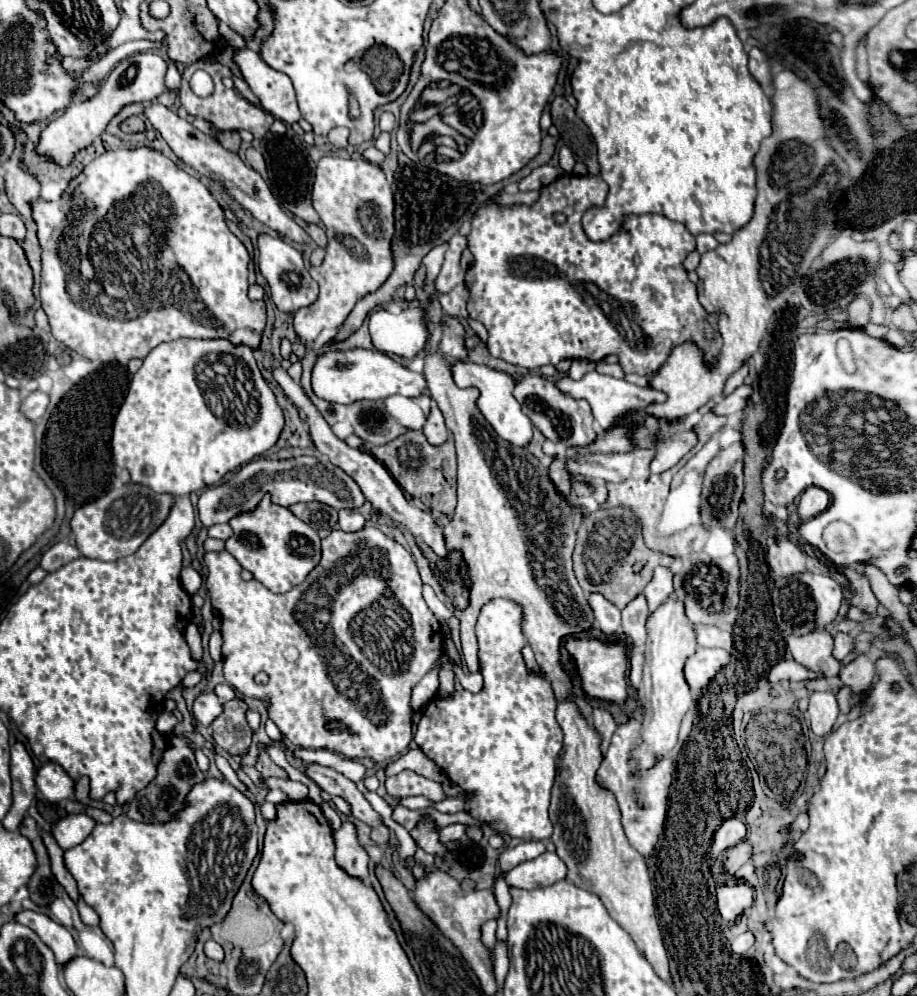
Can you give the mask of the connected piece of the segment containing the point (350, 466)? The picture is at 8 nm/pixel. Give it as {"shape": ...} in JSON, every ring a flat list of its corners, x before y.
{"shape":[[278,363,274,365,274,371,272,371,272,373,274,373,274,379,278,381,278,385,284,389,284,393,290,397,290,401,306,415,306,425,308,425,308,429,310,429,310,437,312,437,316,449,318,449,324,457,328,457,328,461,330,461,332,465,340,467,344,473,348,473,348,475,360,485,364,497,372,503,372,509,374,509,378,515,384,515,384,517,390,517,390,519,396,521,396,523,402,523,416,539,422,539,436,555,442,555,442,557,450,555,450,549,448,549,446,543,444,543,442,527,438,527,438,525,434,523,434,519,432,519,432,515,430,515,428,511,418,509,416,505,412,505,412,503,404,497,404,493,402,493,402,489,396,485,396,481,390,479,390,473,386,471,386,467,384,467,382,463,378,463,372,455,362,453,360,449,352,449,352,447,348,447,344,441,340,441,340,439,332,433,330,425,324,421,324,417,318,413,318,409,310,403,310,399,308,399,306,393,302,391,302,387,300,387,298,383,294,383,292,377,290,377]]}

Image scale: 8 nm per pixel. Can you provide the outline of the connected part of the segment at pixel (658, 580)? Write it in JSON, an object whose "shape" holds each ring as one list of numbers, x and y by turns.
{"shape":[[658,567,652,583,646,587,644,597,648,601,648,615,656,611,656,607,664,605,672,595,672,573,666,567]]}

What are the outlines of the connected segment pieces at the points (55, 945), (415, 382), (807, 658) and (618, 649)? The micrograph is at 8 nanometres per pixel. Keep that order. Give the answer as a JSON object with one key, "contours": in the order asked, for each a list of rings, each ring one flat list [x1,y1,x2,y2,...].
{"contours":[[[20,911,16,915,16,919,18,919,18,923,30,927,52,949,60,971,62,971,64,963,68,963,68,959,74,959,78,955,78,947,76,947,76,941,72,939,70,931,66,927,62,927,60,923,52,921,48,915,34,913,34,911]],[[350,349,350,351,330,351,318,357,312,371,312,389,318,397,332,403,354,403,360,399,386,399,390,395,420,397,426,387,422,373,414,373,400,365,392,357,380,351]],[[824,629,810,631,808,635,790,635,788,649,794,659,824,677,836,677,840,663,832,657,832,635]],[[570,637,566,641,566,649,572,653,578,665,578,673,582,679,582,687,590,697,612,701,612,703,624,703,628,699,628,683,626,683,626,673,628,673,628,653,624,643,604,643,600,639,578,639]]]}

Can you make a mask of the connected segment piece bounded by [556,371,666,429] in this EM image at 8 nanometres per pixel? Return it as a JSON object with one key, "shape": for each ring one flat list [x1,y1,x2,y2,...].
{"shape":[[596,371,586,373,586,375,584,375,582,379,578,379,578,381,570,379,568,375,558,377,558,379,556,379,556,387,558,387,560,391,564,391,564,395,568,395,568,397,572,397,572,399,586,399,586,401,590,403,590,407,592,407,594,419,598,421,600,429,612,427,612,425,620,419,618,415,622,415,622,413,626,413,626,411,630,411,630,409,646,407,646,405,650,405,650,403,656,403,656,401,664,401,664,399,666,399,666,395,664,395,662,391,638,387,638,385,632,385,632,383,628,383,628,381,624,381,624,379,614,379,614,377,610,377,610,375,600,375,600,373,596,373]]}

